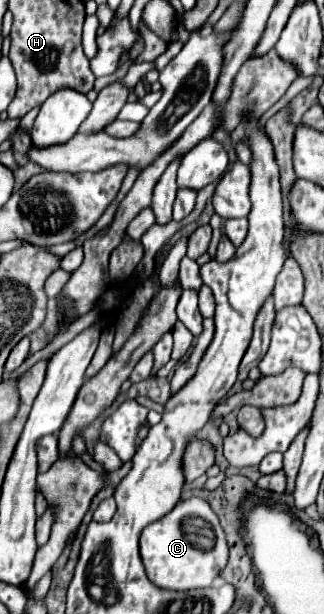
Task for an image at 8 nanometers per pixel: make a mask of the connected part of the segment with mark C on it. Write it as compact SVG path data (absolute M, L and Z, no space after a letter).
M192 497L180 501L168 515L150 523L140 535L140 557L148 579L168 591L206 589L220 575L228 561L228 543L210 505Z

